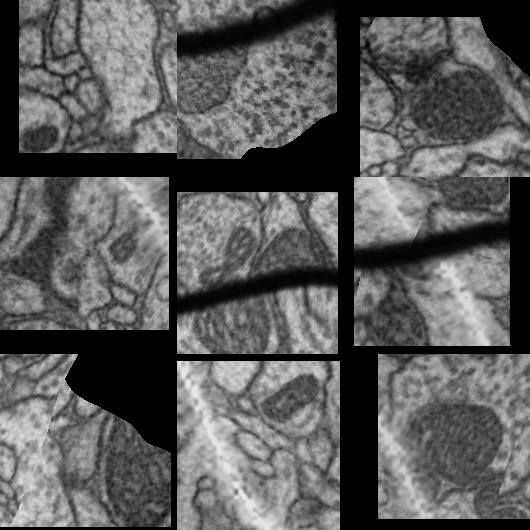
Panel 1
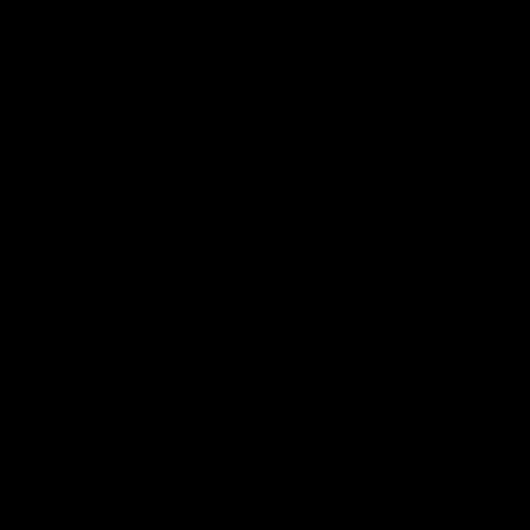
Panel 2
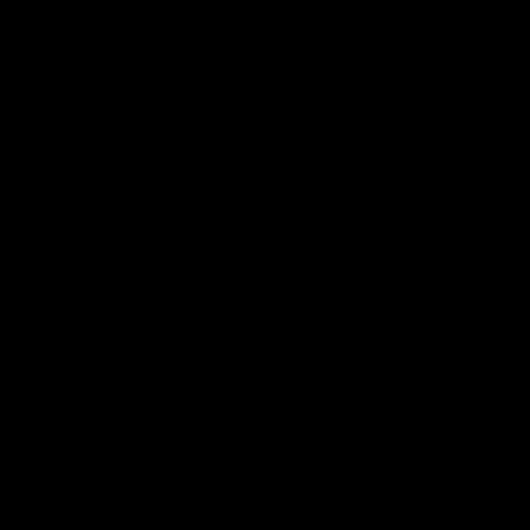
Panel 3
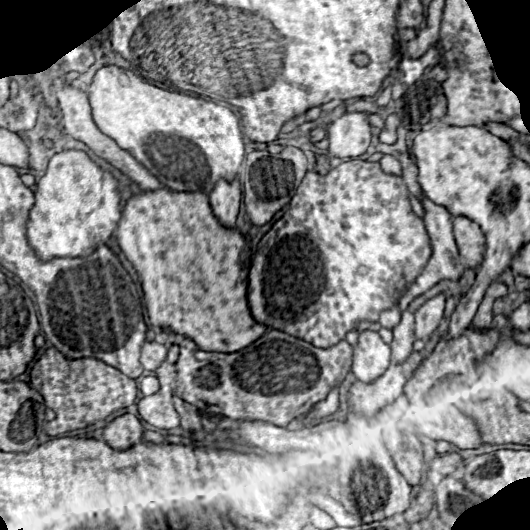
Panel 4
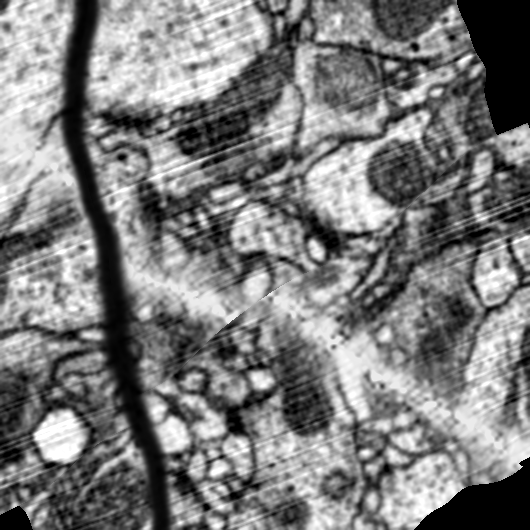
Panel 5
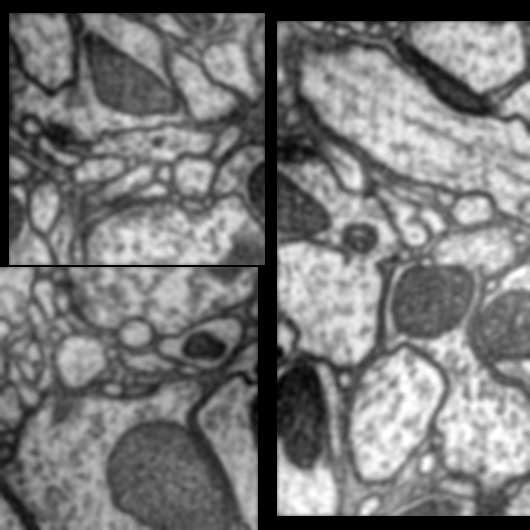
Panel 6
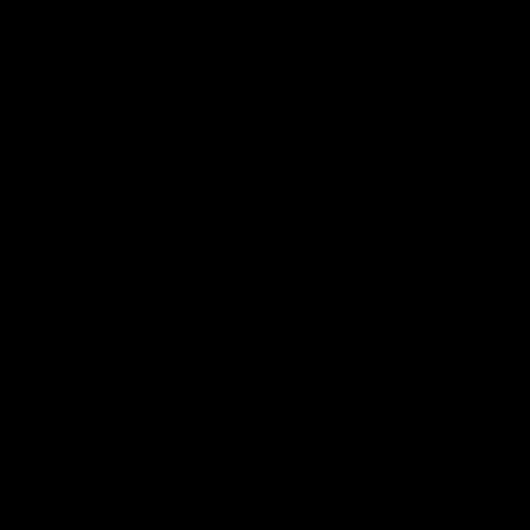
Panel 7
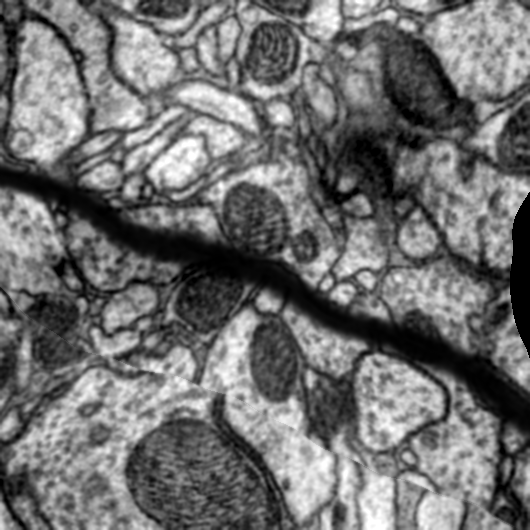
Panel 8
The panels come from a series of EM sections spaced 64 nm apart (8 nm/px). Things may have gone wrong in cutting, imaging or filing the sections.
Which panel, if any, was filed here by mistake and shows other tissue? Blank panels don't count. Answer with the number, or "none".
5

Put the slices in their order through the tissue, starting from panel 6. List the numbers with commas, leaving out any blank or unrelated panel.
6, 4, 8, 1

